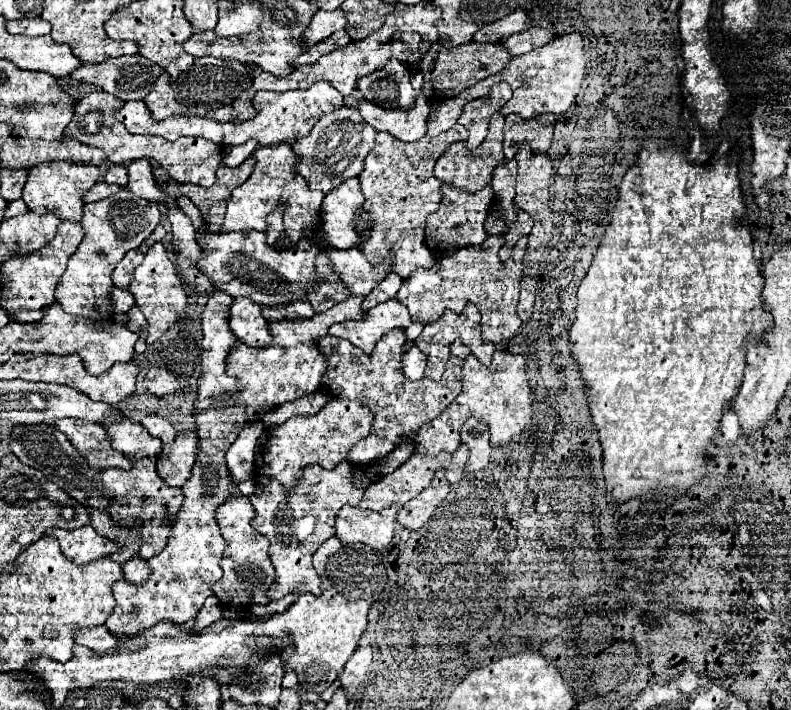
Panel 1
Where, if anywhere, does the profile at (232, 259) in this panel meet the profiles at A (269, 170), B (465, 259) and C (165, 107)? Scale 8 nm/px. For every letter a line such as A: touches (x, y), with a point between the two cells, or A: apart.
A: touches (244, 231)
B: apart
C: apart

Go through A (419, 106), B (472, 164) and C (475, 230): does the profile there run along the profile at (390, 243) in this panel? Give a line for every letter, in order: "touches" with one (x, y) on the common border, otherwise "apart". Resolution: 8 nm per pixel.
A: touches (400, 139)
B: touches (433, 170)
C: touches (439, 200)

